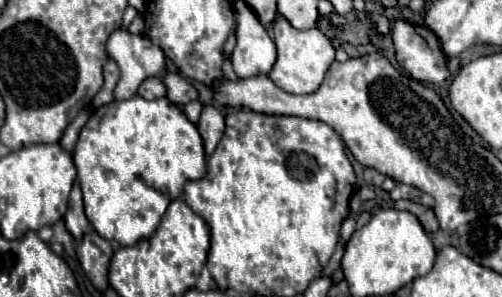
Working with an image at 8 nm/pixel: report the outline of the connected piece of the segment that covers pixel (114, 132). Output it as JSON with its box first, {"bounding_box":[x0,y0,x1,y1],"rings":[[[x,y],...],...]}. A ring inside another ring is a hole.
{"bounding_box":[74,96,206,246],"rings":[[[132,96],[130,100],[100,106],[80,130],[74,146],[74,164],[84,194],[84,210],[94,230],[106,240],[116,240],[124,246],[148,238],[158,228],[168,202],[182,194],[184,184],[206,176],[206,154],[198,128],[168,98],[144,100],[142,96]]]}

